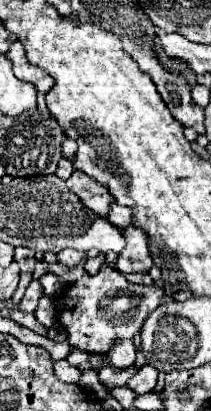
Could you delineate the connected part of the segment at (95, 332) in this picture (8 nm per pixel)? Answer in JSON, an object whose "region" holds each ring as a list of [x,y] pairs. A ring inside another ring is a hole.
{"region":[[[102,264],[96,274],[84,274],[82,280],[70,284],[64,294],[66,304],[58,308],[58,322],[62,324],[68,342],[84,352],[108,352],[114,344],[132,340],[140,332],[144,320],[164,302],[168,296],[158,286],[138,286],[130,284],[124,274],[108,264]],[[118,308],[118,310],[116,310]]]}

